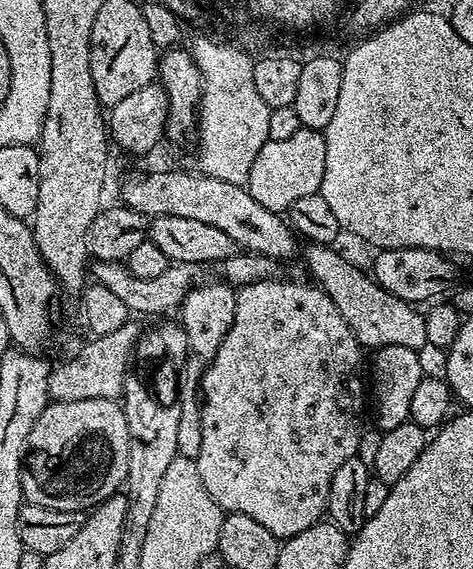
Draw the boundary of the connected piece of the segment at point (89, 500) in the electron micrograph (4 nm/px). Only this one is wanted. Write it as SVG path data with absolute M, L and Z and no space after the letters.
M83 398L77 402L50 402L39 414L39 422L31 426L31 438L29 439L29 451L25 453L25 466L21 470L21 494L28 503L35 506L47 506L51 510L63 510L64 512L88 513L97 507L109 496L118 495L119 489L127 478L127 454L129 453L129 435L127 434L127 418L125 409L117 400L107 398Z

